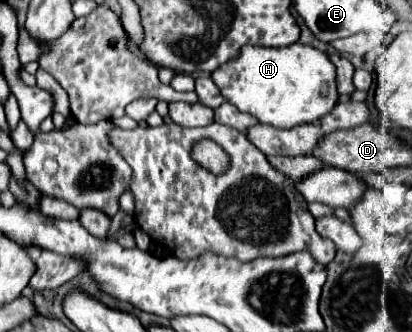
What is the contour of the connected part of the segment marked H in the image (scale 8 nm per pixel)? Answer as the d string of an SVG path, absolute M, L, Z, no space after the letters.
M295 42L295 44L291 44L289 48L261 48L261 46L245 46L243 50L241 50L241 56L237 58L237 60L231 60L231 62L227 62L227 64L223 64L219 70L215 70L213 72L213 82L219 86L219 90L221 90L221 94L231 102L231 104L235 104L241 112L249 112L249 114L253 114L259 122L261 120L273 120L273 122L277 122L277 124L269 124L269 126L279 126L279 128L293 128L293 126L299 126L299 124L311 124L313 120L321 120L323 116L327 116L327 114L331 114L331 110L335 108L335 104L337 104L337 100L339 100L339 92L337 92L337 82L335 82L335 66L333 66L333 62L329 60L329 56L327 54L323 54L321 50L317 50L317 48L311 48L311 46L303 46L303 44L299 44L299 42Z

